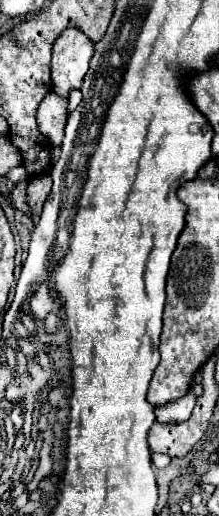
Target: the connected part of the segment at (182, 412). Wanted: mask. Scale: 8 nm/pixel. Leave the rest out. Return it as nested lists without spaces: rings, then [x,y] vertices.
[[[188,391],[188,395],[180,397],[176,403],[166,403],[164,407],[156,407],[156,421],[158,423],[182,423],[190,417],[196,403],[196,395]]]

